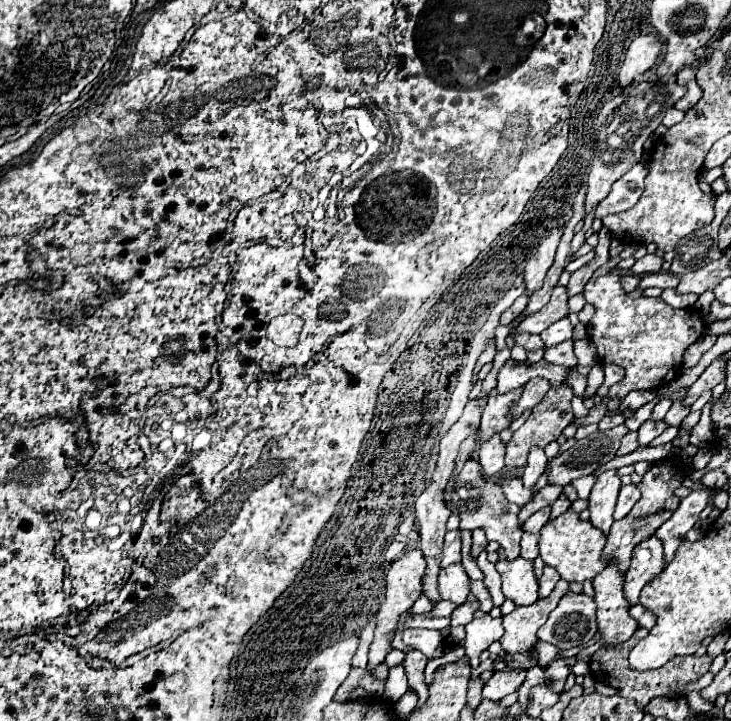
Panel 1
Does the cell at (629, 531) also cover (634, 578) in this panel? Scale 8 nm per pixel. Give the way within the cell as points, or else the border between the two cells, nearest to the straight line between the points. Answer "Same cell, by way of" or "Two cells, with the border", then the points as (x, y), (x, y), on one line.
Two cells, with the border (624, 573), (626, 573), (627, 569), (630, 567), (633, 549), (637, 547), (639, 543), (642, 543), (642, 540), (650, 539), (654, 535)

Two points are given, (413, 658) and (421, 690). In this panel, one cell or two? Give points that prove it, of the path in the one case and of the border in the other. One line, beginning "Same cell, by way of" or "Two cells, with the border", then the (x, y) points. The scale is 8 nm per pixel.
Same cell, by way of (416, 674)

